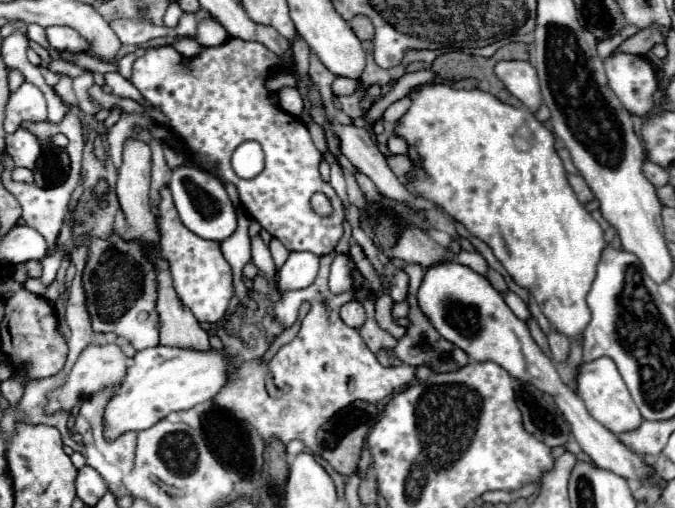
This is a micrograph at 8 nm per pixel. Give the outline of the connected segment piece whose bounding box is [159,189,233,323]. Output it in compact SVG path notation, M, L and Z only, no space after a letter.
M161 191L161 205L159 205L159 229L161 229L161 241L159 241L159 255L165 257L171 265L175 291L185 307L191 309L191 313L197 317L197 321L209 321L215 323L221 319L227 311L229 299L233 297L233 277L231 267L223 259L219 243L217 241L205 241L199 239L195 233L191 233L187 227L183 227L179 215L175 215L175 205L171 201L171 191Z

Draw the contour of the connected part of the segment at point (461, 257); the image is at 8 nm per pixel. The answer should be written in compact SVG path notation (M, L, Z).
M461 251L461 253L457 255L457 261L462 265L471 267L471 269L473 269L473 271L477 271L477 273L481 273L483 277L485 277L485 275L487 275L487 271L489 271L489 267L487 267L485 259L477 251Z

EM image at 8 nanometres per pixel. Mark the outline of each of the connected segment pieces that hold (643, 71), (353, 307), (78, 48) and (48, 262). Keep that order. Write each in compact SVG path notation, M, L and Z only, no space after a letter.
M615 55L605 59L605 71L609 87L633 115L647 115L653 105L653 93L657 89L655 71L651 63L637 55Z
M349 301L341 307L341 319L349 327L359 327L359 323L365 323L365 309L359 301Z
M47 27L47 41L51 49L57 51L69 51L69 53L81 53L89 49L89 43L77 35L71 27Z
M61 251L48 255L41 260L43 271L40 280L45 286L51 285L51 283L56 279L62 260L63 254Z

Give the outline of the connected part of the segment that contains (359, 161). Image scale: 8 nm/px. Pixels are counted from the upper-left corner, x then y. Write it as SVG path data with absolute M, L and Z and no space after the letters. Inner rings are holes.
M325 119L333 135L339 139L339 149L341 153L355 165L359 171L363 171L375 185L377 189L395 201L409 203L415 199L413 193L409 193L403 183L393 175L393 171L387 167L385 157L379 153L375 147L373 139L367 133L367 127L353 127L353 125L341 125L335 121Z

